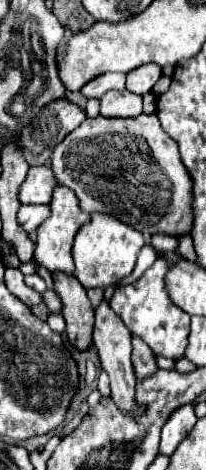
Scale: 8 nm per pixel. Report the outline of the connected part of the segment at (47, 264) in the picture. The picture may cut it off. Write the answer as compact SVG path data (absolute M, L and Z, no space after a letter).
M58 186L54 190L54 200L50 204L50 218L38 228L38 238L36 238L36 250L34 250L34 260L46 268L50 274L56 272L64 272L64 274L72 274L74 272L74 260L72 260L72 242L76 232L80 230L82 224L86 224L90 220L90 216L86 212L80 210L78 206L78 198L74 196L74 192L70 192L70 188L66 186Z

